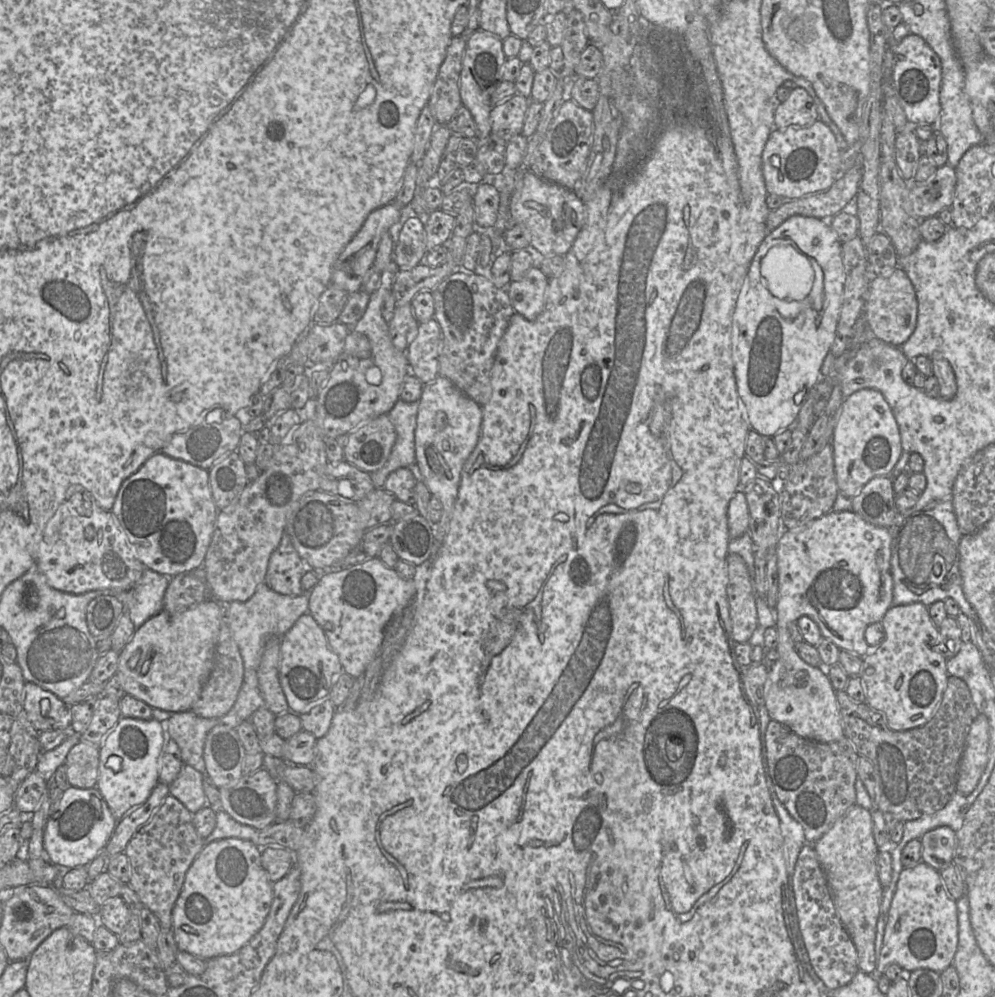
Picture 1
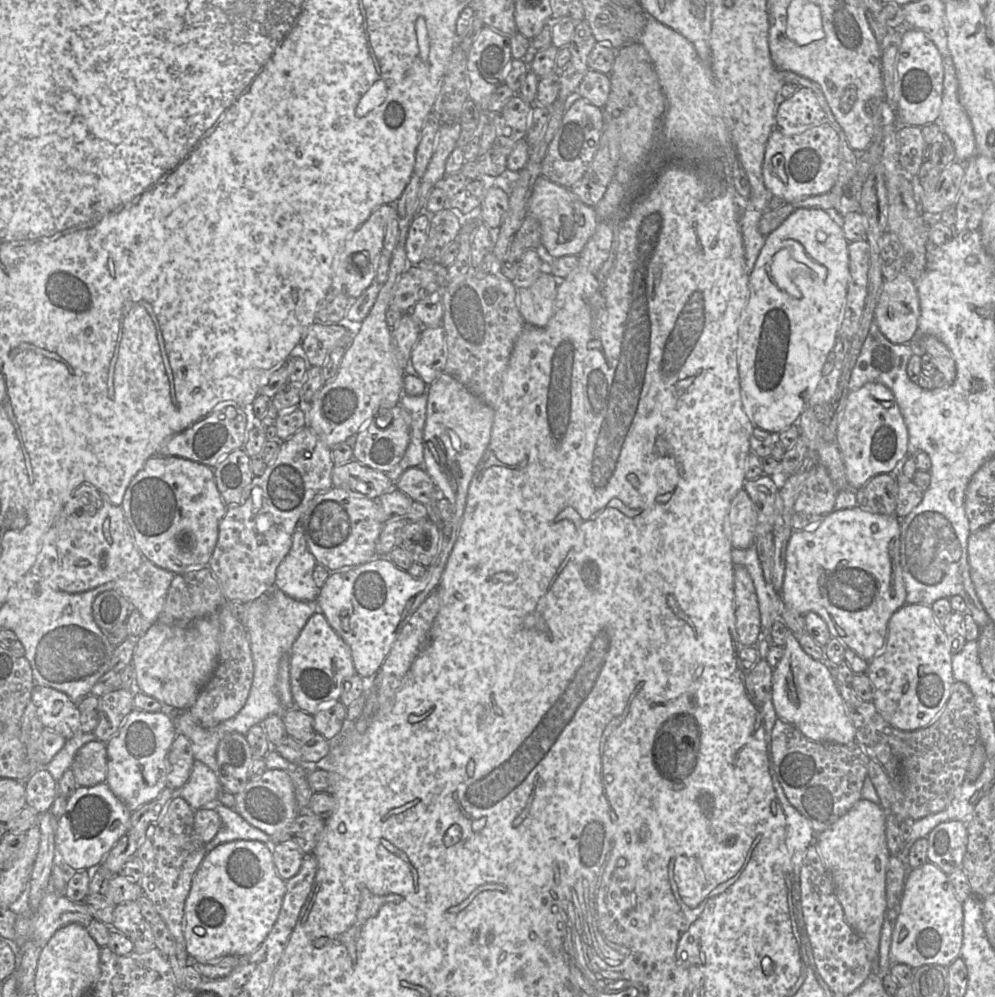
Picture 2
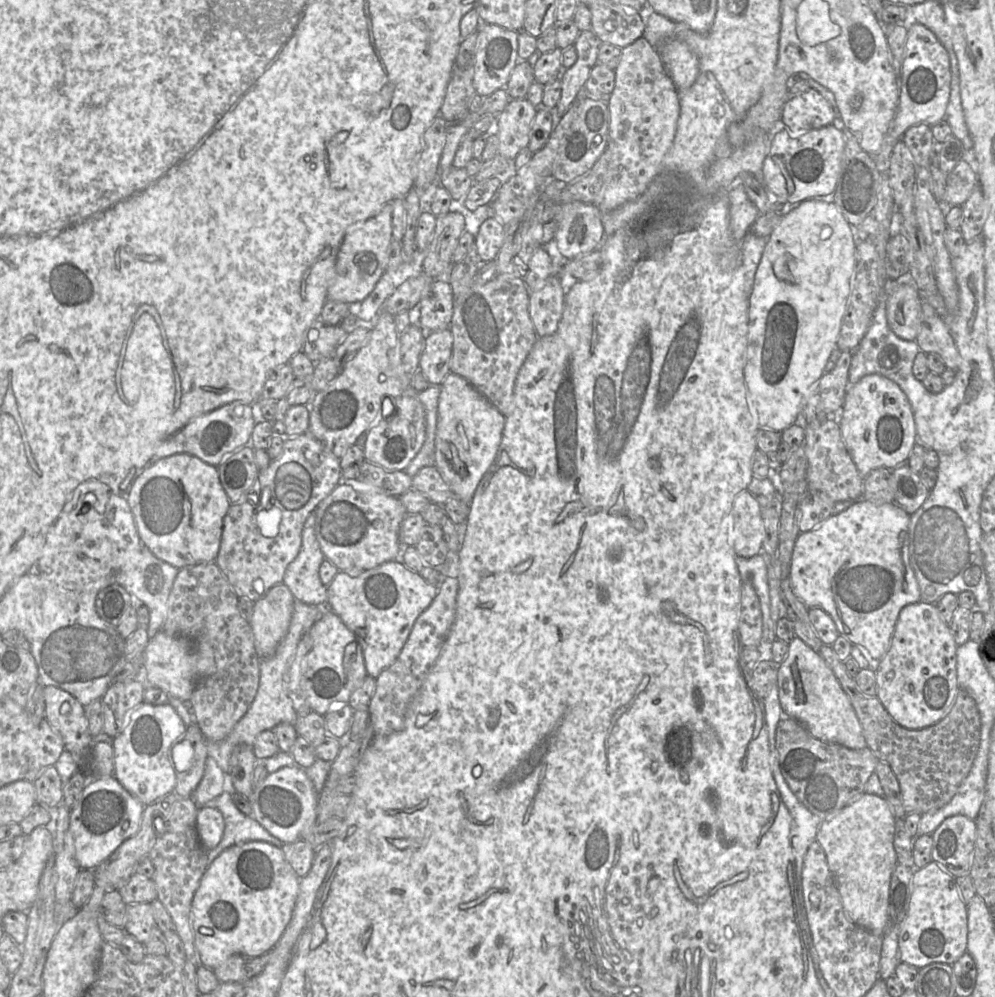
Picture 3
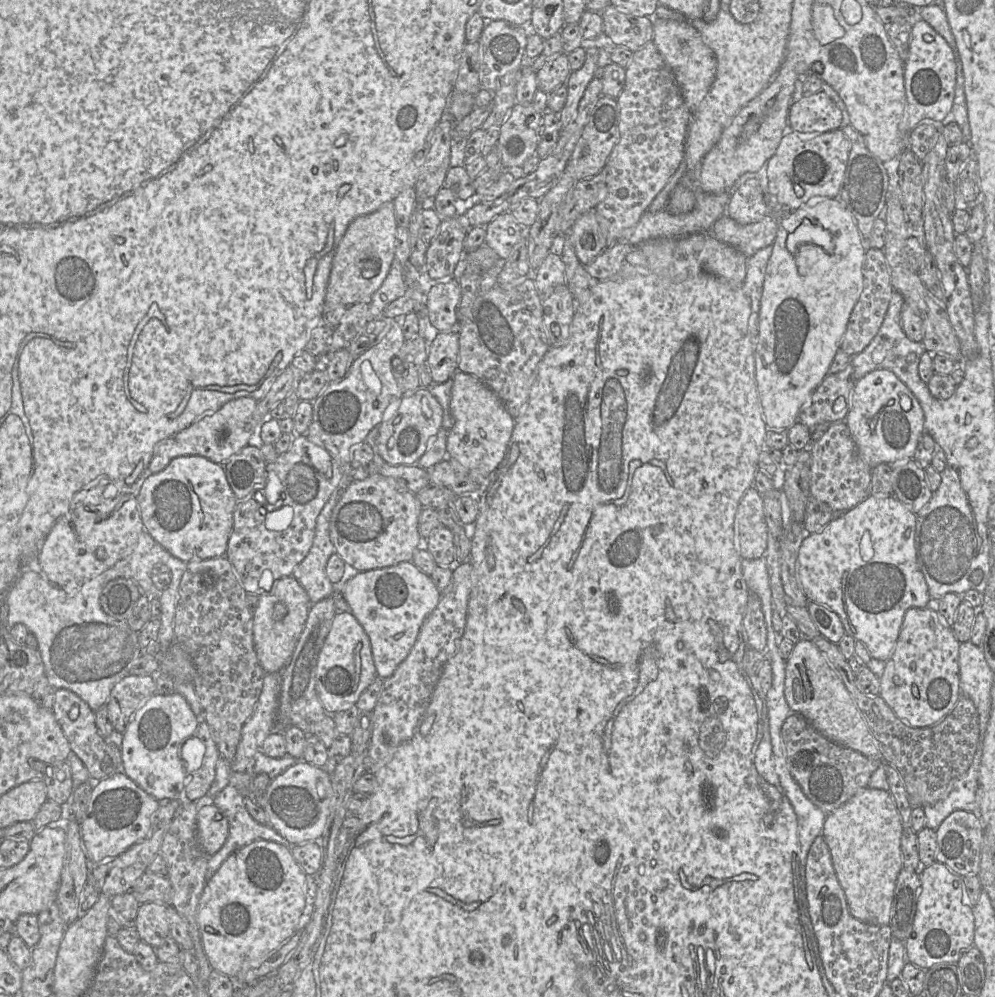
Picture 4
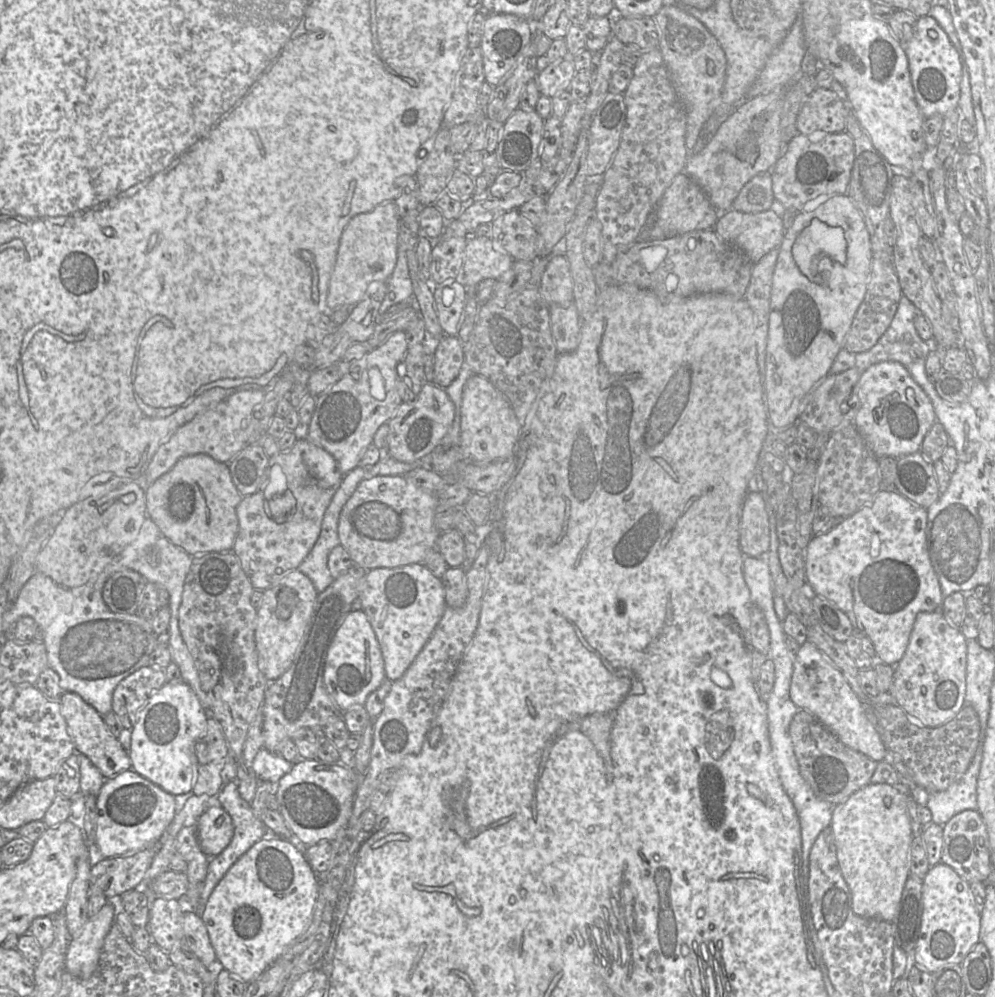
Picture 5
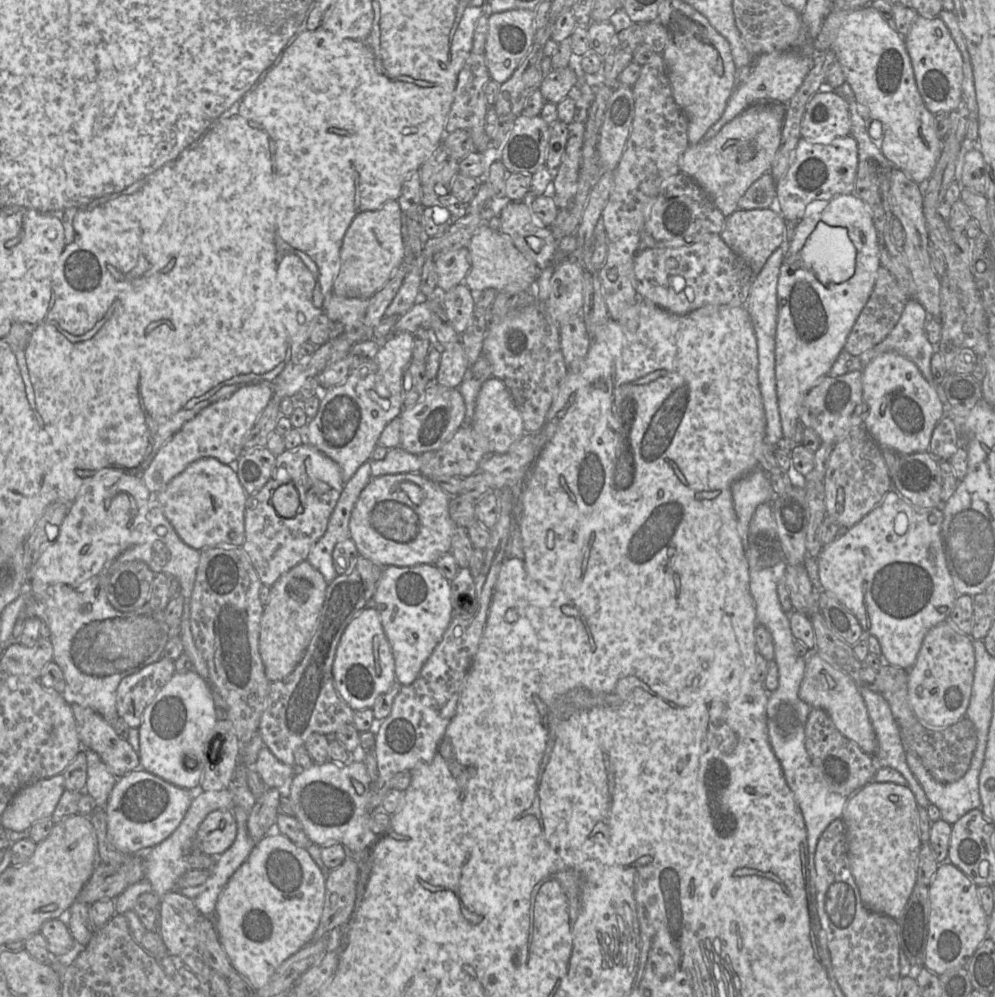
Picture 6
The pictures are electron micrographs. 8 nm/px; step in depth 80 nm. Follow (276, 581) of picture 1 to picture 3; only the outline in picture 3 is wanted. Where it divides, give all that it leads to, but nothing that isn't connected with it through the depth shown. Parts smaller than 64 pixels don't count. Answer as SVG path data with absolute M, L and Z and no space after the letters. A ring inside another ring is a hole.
M311 513L302 530L302 542L297 557L287 566L283 582L292 595L308 604L327 606L327 586L319 577L324 555L315 536L316 515Z

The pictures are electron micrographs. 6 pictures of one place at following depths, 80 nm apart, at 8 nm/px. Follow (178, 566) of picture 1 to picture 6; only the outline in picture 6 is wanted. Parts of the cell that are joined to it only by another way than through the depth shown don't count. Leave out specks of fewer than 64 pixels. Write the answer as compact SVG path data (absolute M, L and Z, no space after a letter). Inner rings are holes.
M214 457L193 461L174 477L162 491L154 495L155 503L162 509L181 540L199 550L219 546L240 546L245 542L245 506L248 494L242 487L234 465L227 465Z

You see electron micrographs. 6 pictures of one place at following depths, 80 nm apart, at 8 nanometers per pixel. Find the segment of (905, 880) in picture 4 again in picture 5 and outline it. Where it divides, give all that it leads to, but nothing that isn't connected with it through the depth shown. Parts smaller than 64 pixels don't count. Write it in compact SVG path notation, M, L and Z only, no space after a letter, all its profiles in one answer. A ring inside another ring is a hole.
M909 875L902 891L897 917L892 921L895 945L900 947L908 957L903 978L907 978L910 969L916 964L915 952L921 937L923 914L922 883L923 879Z

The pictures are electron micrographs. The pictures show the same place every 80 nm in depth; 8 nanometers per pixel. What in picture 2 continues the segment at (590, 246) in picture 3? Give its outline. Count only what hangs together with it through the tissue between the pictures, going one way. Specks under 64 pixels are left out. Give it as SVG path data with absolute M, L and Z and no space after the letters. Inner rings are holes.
M539 176L528 199L528 215L535 217L541 227L541 242L548 253L558 258L577 255L595 233L598 217L594 207L584 204L569 188Z

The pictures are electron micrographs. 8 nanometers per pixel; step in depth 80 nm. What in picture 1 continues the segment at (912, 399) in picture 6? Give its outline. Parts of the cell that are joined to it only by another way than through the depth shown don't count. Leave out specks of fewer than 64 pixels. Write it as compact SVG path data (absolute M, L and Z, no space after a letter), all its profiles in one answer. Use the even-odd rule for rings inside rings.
M871 388L858 390L844 399L832 437L838 490L853 498L872 478L889 475L903 449L898 425L883 395Z

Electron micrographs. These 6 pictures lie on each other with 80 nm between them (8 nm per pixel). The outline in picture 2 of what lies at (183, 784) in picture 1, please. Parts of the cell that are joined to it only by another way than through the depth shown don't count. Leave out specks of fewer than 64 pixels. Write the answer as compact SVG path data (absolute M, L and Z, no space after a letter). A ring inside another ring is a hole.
M195 761L188 781L177 790L177 796L183 798L196 812L216 800L221 789L216 774L204 763Z

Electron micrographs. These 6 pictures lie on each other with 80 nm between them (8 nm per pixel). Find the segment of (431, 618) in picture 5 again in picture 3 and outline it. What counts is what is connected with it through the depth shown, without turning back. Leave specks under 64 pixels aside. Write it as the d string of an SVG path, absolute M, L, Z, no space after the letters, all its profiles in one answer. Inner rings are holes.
M395 559L365 570L356 576L339 571L327 586L327 606L356 635L362 648L366 673L376 679L395 662L416 619L431 604L437 592L438 588L428 583L417 572L406 567L401 559Z

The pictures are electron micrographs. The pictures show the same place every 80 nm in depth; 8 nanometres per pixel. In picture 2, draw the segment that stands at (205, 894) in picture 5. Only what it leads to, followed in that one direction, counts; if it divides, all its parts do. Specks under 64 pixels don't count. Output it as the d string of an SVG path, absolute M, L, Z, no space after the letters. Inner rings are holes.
M220 804L216 812L221 819L221 827L216 836L205 844L207 852L212 851L220 844L236 840L251 840L274 845L273 839L262 830L249 824L234 809Z

